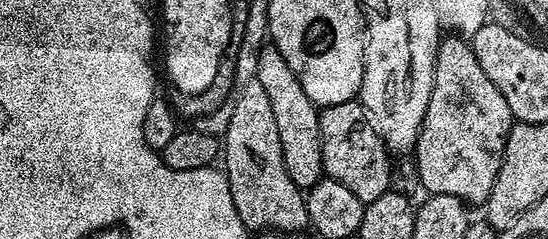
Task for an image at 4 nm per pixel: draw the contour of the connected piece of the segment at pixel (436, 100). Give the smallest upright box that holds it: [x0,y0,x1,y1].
[414,35,513,207]

